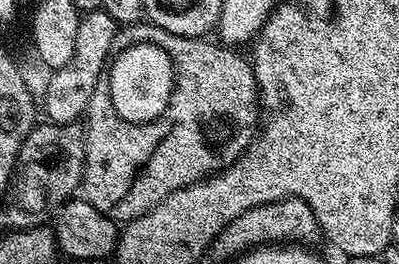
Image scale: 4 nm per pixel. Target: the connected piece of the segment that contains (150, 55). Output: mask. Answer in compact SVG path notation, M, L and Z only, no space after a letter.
M136 44L127 50L116 53L107 68L107 87L111 102L119 114L132 124L146 124L163 110L173 93L173 63L169 55L154 44Z

